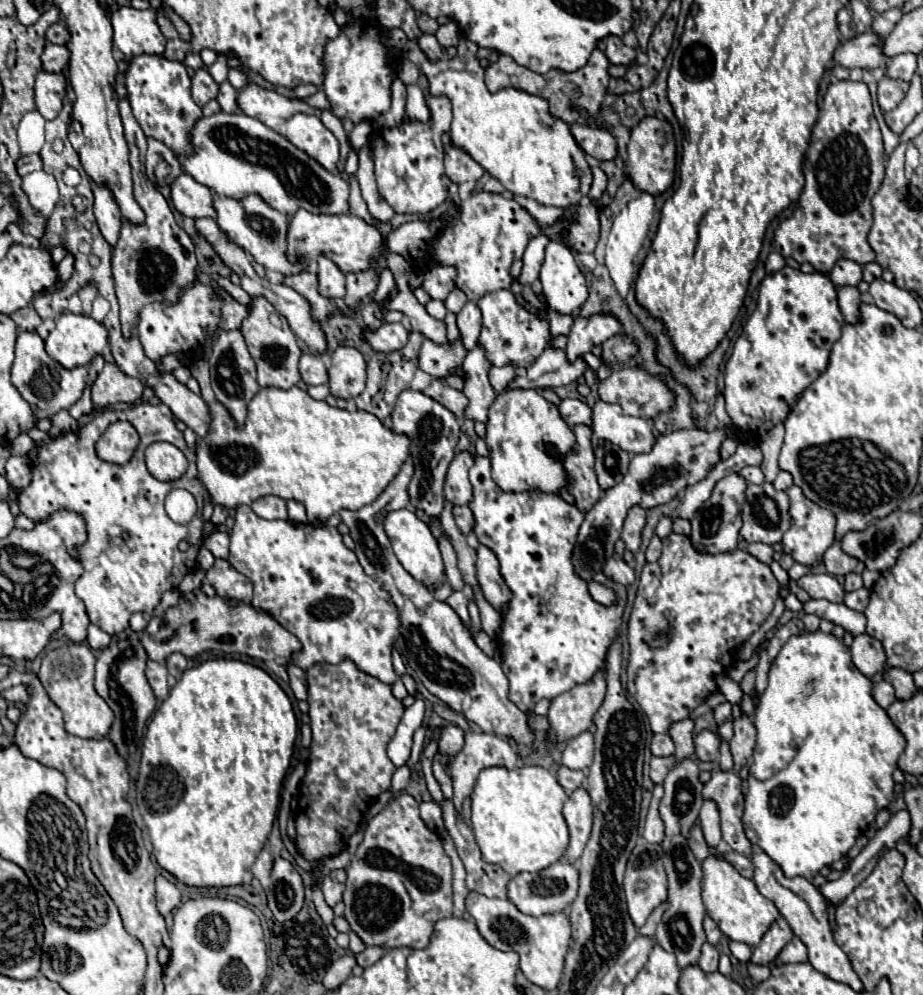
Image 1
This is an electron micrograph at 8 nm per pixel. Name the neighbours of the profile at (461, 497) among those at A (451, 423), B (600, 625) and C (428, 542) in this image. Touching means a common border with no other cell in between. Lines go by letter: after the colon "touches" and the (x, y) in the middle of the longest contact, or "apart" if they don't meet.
A: touches (446, 475)
B: touches (469, 480)
C: apart

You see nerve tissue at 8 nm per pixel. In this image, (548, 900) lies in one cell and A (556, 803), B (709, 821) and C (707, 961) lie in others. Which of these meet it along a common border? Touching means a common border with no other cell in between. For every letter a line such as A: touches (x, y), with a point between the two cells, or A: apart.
A: touches (538, 871)
B: apart
C: apart

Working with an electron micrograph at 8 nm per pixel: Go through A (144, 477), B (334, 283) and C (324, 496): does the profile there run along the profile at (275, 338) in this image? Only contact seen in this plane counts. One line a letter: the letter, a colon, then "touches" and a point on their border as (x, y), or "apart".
A: apart
B: apart
C: touches (278, 387)

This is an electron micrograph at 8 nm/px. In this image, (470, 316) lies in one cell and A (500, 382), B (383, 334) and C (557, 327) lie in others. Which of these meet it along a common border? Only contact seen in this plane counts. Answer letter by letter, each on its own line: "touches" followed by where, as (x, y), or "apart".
A: apart
B: apart
C: apart

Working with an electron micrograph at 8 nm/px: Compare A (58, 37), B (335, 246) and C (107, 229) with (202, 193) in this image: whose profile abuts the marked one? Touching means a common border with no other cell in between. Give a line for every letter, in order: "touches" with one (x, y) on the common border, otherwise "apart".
A: apart
B: apart
C: apart

